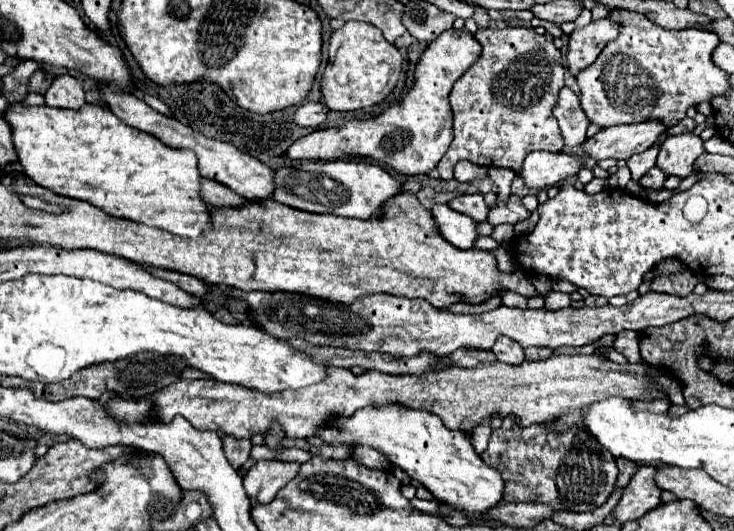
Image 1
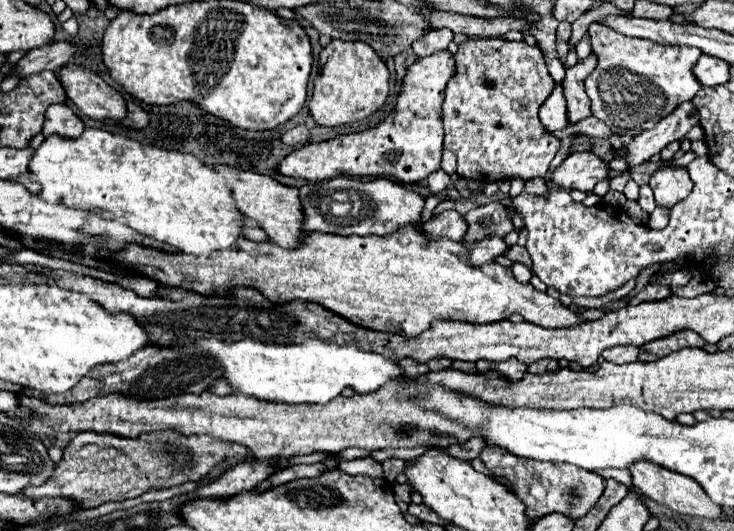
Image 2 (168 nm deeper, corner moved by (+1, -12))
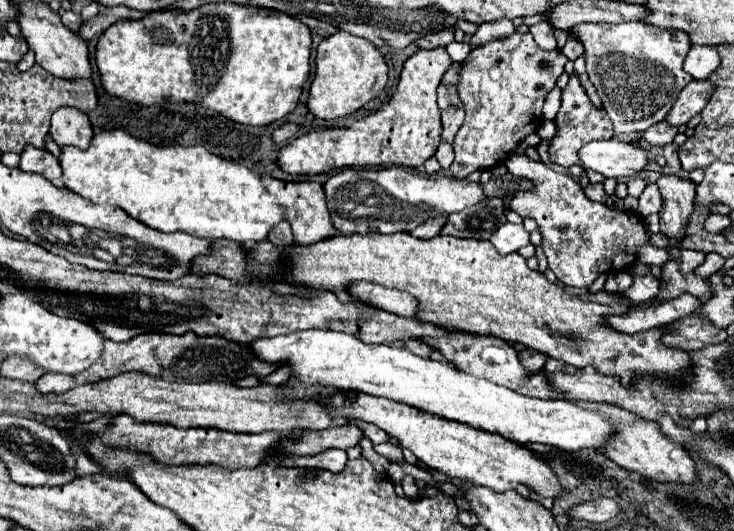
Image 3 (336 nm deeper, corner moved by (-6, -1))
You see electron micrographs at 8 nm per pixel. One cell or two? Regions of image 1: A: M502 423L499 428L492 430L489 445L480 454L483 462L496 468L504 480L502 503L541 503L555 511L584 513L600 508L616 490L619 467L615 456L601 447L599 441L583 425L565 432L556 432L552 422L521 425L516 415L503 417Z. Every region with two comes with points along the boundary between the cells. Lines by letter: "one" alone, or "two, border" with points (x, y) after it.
A: one

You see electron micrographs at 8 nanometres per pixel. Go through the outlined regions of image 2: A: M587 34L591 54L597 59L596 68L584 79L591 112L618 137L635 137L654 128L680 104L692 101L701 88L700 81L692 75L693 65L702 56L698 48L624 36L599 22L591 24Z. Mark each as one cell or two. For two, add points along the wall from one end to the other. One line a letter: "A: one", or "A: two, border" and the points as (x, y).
A: one

